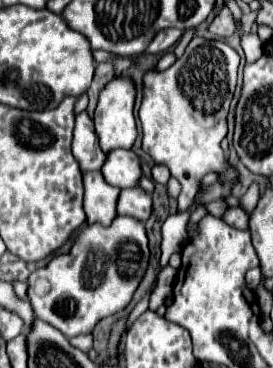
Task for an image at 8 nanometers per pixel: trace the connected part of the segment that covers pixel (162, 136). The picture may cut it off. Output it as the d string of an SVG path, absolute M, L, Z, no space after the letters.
M193 39L183 57L169 69L149 69L143 75L143 101L139 107L139 121L143 129L143 151L157 163L169 167L171 175L183 185L179 199L179 213L187 211L201 187L201 179L217 171L229 179L235 171L227 165L221 141L227 135L227 113L237 83L239 55L225 41Z

